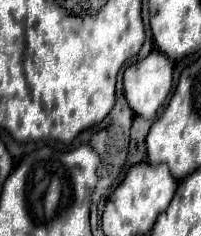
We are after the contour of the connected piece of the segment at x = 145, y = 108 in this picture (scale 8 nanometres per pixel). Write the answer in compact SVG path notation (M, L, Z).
M153 50L147 58L139 60L137 64L131 64L125 70L125 82L123 84L125 84L125 98L129 102L129 108L135 114L143 116L143 118L153 118L157 114L157 110L163 106L163 102L169 96L169 92L171 92L171 86L173 86L173 64L171 64L171 60L165 54Z

